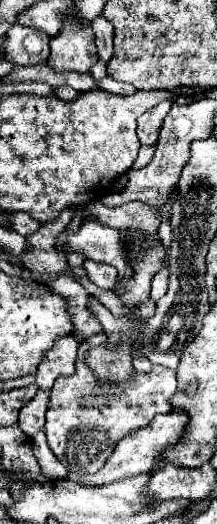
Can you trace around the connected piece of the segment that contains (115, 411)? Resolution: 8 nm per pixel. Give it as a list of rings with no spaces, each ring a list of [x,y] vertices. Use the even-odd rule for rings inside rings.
[[[88,341],[78,345],[76,371],[70,377],[58,377],[50,405],[46,411],[46,437],[52,453],[60,463],[74,473],[96,473],[104,467],[106,459],[116,449],[118,441],[124,439],[132,429],[146,427],[158,413],[168,413],[172,409],[170,397],[176,393],[176,371],[162,365],[154,365],[150,373],[138,373],[132,377],[130,387],[104,393],[98,387],[94,371],[84,365],[84,353],[90,349]]]

